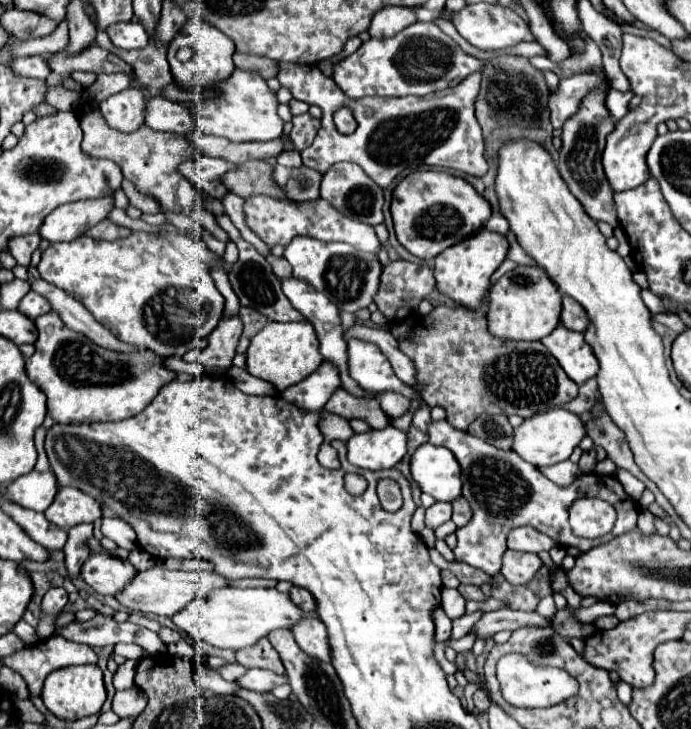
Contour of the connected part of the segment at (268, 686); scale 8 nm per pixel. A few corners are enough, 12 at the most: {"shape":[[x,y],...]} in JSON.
{"shape":[[247,669],[237,683],[249,691],[271,691],[287,683],[285,673]]}

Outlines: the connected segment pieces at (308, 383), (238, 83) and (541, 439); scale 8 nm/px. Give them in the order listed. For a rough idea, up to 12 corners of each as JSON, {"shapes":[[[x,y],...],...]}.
{"shapes":[[[323,361],[285,401],[319,411],[341,385],[339,369]],[[235,69],[201,101],[201,133],[281,137],[279,101],[259,73]],[[563,407],[513,431],[513,451],[535,467],[569,459],[585,435]]]}

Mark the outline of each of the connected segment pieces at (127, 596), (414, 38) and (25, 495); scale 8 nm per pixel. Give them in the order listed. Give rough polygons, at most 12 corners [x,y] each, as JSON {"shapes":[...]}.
{"shapes":[[[141,571],[115,599],[173,617],[227,587],[213,571]],[[435,23],[333,65],[353,99],[427,95],[479,71]],[[51,471],[9,483],[5,501],[45,511],[57,493]]]}

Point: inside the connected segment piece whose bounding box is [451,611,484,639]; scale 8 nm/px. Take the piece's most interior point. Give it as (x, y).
(460, 626)

